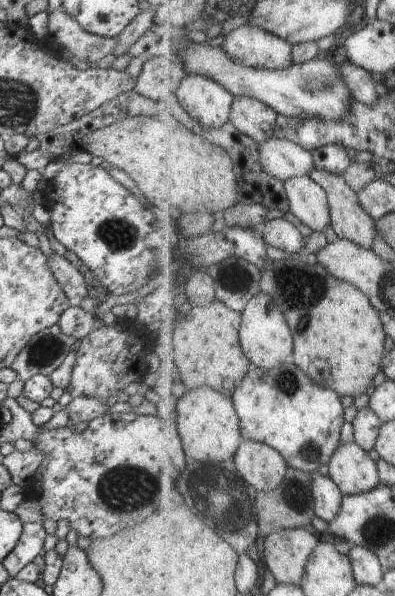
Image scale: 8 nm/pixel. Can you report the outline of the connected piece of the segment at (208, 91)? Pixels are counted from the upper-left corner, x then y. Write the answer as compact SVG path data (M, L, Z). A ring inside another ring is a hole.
M189 74L177 96L190 114L208 129L219 129L233 117L237 95L206 75Z

